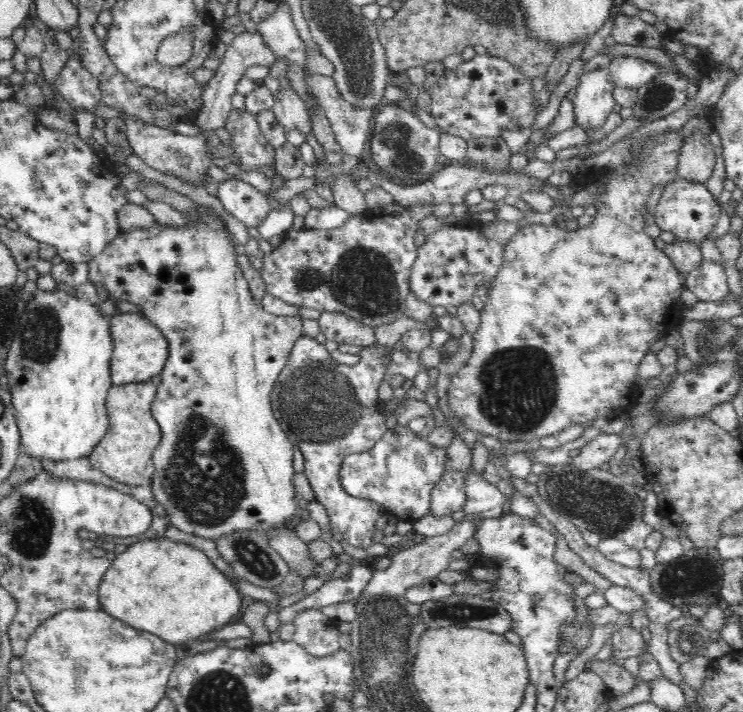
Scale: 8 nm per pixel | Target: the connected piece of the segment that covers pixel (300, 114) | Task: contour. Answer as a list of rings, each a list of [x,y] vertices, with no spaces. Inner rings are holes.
[[[282,87],[275,96],[272,109],[284,132],[293,128],[300,129],[304,135],[312,132],[308,108],[294,89]]]

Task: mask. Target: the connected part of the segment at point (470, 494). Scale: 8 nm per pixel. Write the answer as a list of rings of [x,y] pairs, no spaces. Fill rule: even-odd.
[[[470,468],[465,476],[467,496],[463,510],[465,514],[490,515],[500,511],[505,503],[504,496],[497,486],[486,481],[482,475]]]

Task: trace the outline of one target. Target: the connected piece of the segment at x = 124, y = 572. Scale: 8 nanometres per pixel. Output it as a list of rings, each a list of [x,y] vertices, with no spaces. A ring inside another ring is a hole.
[[[165,536],[161,539],[139,539],[125,552],[118,553],[108,567],[98,590],[100,608],[134,628],[158,634],[170,644],[192,642],[202,638],[203,634],[228,625],[242,606],[242,596],[236,585],[216,568],[202,550],[186,542],[175,542]]]

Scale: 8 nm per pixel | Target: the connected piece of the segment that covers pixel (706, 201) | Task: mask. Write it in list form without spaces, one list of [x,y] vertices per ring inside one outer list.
[[[678,178],[665,186],[654,212],[655,222],[660,231],[670,232],[683,242],[699,246],[718,223],[721,216],[720,206],[706,185]]]

